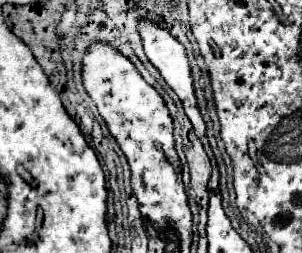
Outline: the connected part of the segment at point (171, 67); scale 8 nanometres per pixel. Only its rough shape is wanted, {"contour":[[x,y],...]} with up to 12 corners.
{"contour":[[140,19],[148,61],[180,97],[194,133],[214,161],[196,107],[184,45],[154,21]]}

